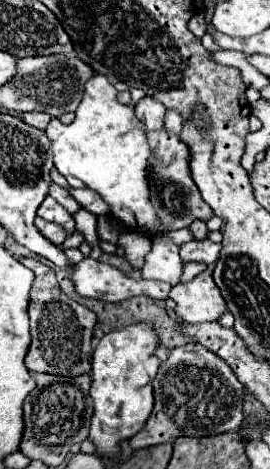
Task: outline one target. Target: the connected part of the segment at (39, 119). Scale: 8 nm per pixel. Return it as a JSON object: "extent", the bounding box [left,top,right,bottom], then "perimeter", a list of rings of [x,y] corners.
{"extent":[21,112,51,130],"perimeter":[[[25,112],[25,114],[21,114],[21,120],[25,120],[27,124],[31,124],[35,128],[45,130],[47,124],[49,124],[49,120],[51,120],[51,116],[45,114],[45,112]]]}

